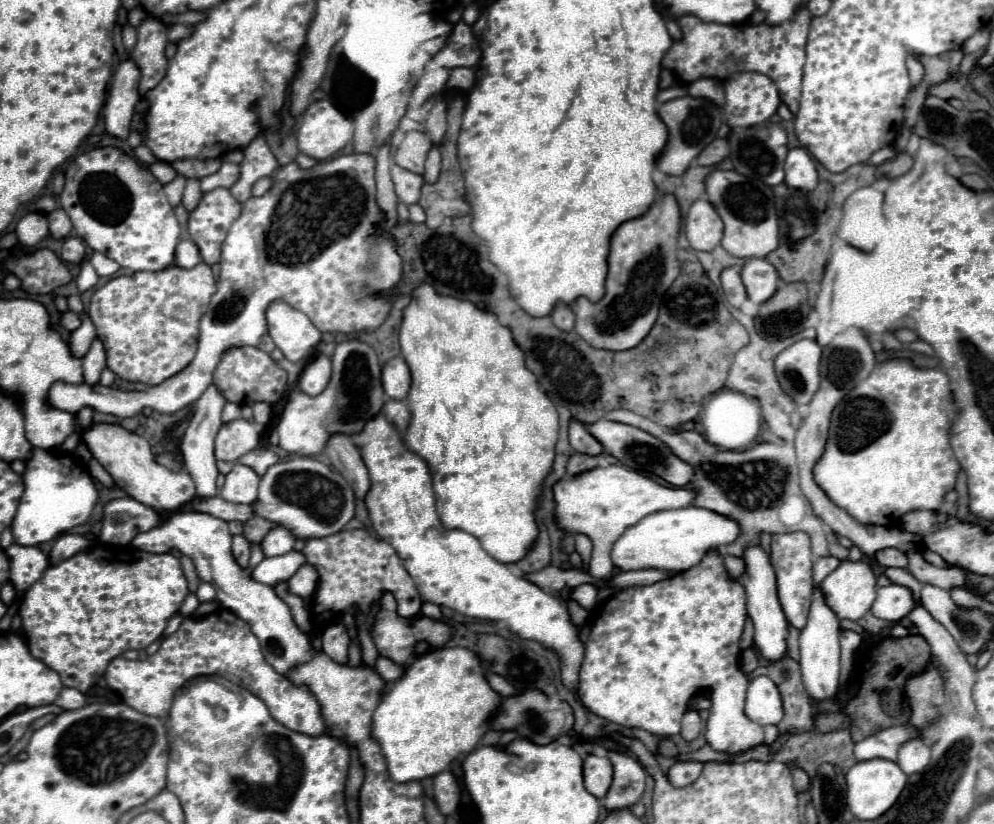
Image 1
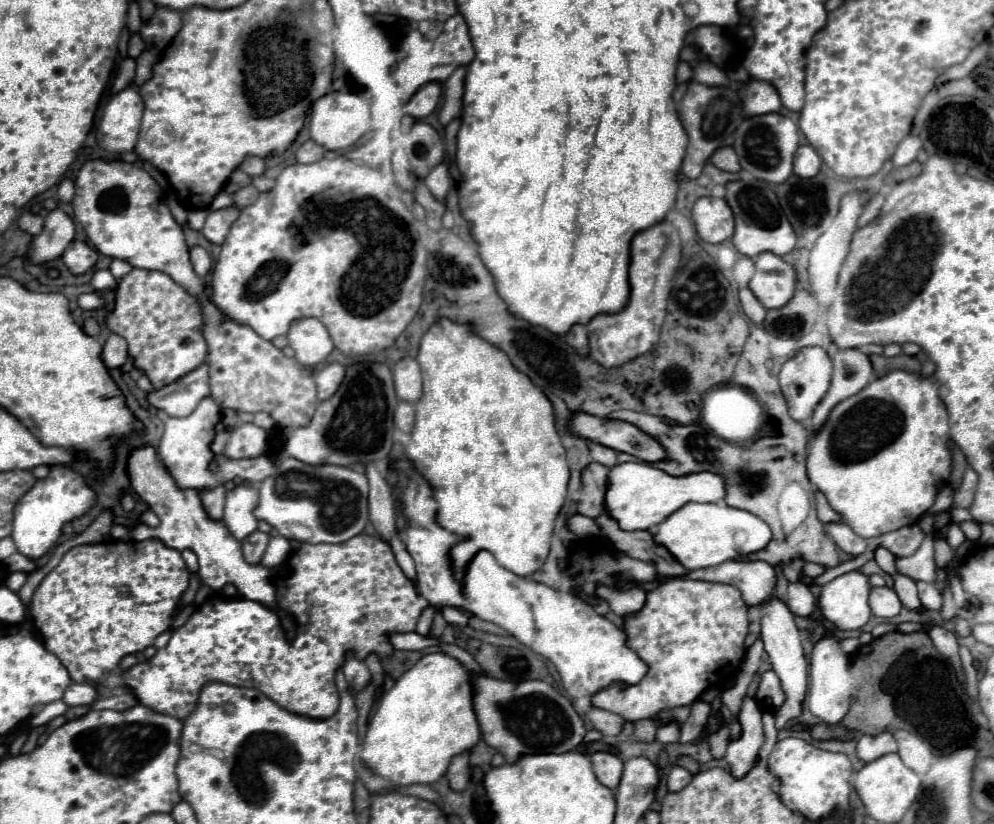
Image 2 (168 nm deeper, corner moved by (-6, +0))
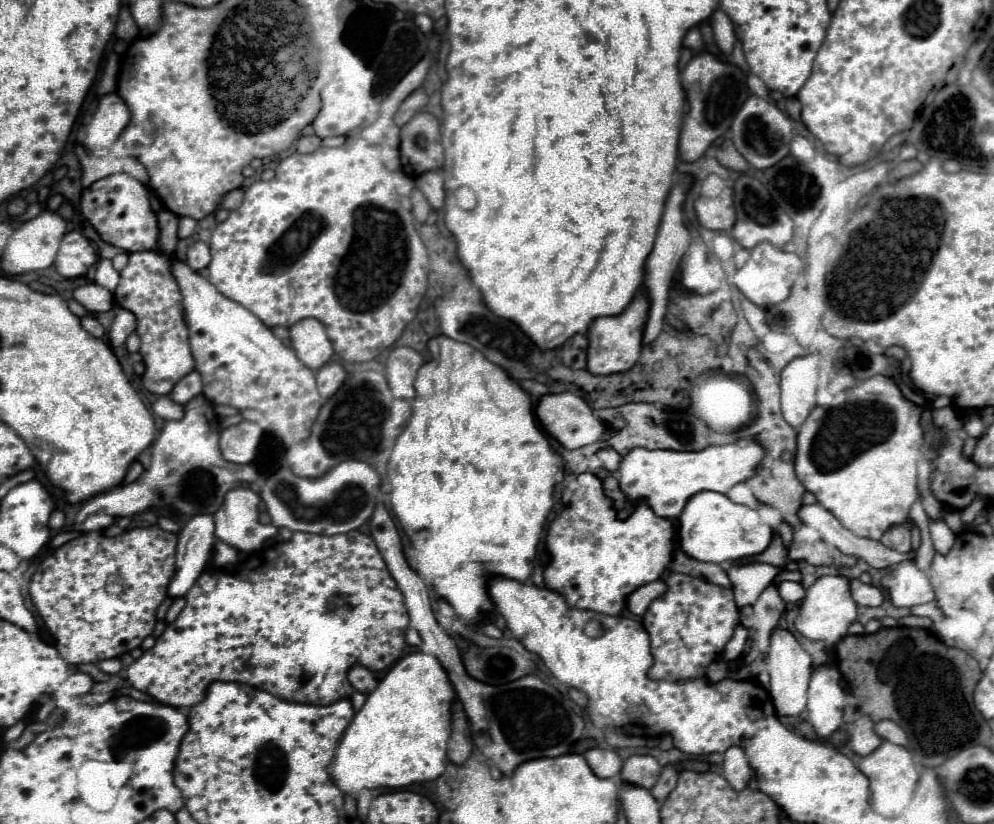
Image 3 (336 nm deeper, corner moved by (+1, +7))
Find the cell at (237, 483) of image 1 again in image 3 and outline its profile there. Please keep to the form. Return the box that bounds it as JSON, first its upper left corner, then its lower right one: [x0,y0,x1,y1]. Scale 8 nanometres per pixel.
[215,488,277,554]

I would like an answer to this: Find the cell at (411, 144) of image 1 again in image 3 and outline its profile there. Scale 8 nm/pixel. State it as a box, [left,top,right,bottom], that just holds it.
[401,112,441,174]

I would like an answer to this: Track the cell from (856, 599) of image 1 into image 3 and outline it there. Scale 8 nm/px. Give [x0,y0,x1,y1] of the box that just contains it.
[795,576,857,644]

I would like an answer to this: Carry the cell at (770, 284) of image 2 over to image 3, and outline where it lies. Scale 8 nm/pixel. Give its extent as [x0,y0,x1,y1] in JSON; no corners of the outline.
[733,242,803,306]

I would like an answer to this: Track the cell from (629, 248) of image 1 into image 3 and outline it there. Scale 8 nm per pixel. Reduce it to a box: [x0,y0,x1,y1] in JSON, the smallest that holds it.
[587,292,649,376]

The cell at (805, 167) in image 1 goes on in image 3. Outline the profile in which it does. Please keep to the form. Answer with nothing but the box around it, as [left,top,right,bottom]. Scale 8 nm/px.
[791,136,815,162]

